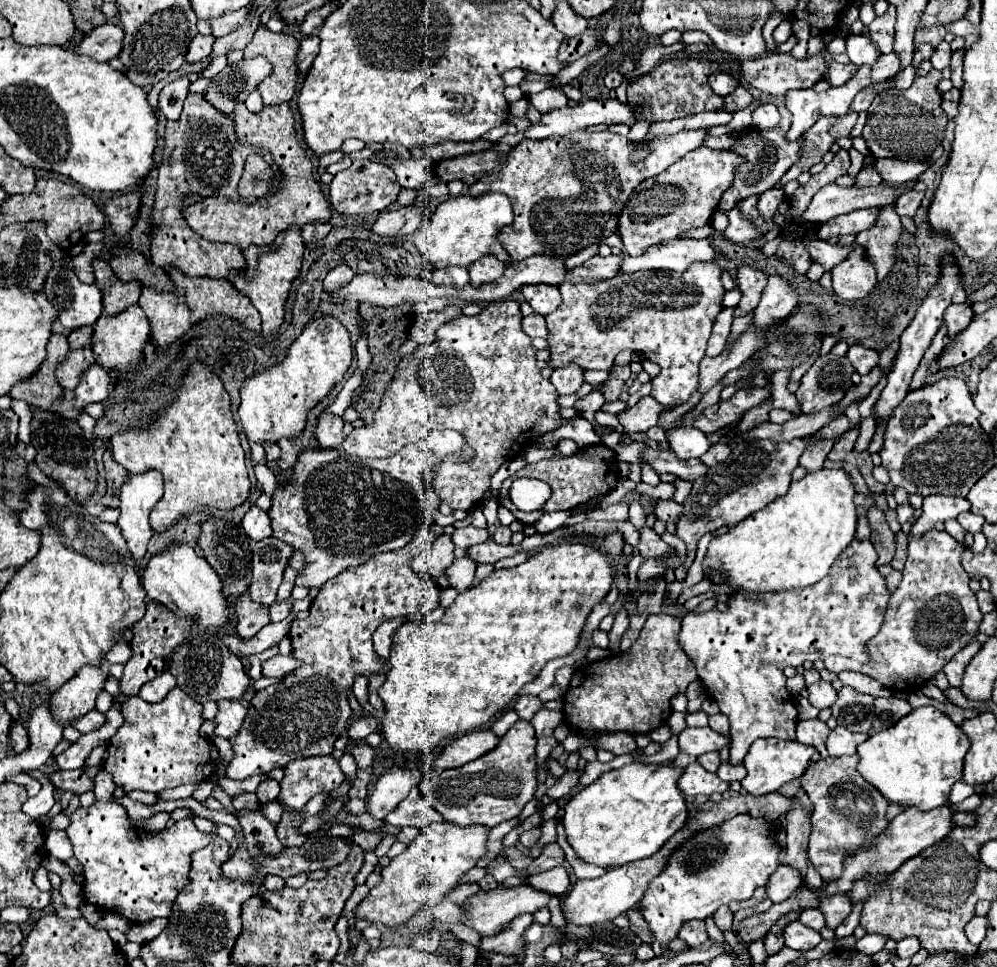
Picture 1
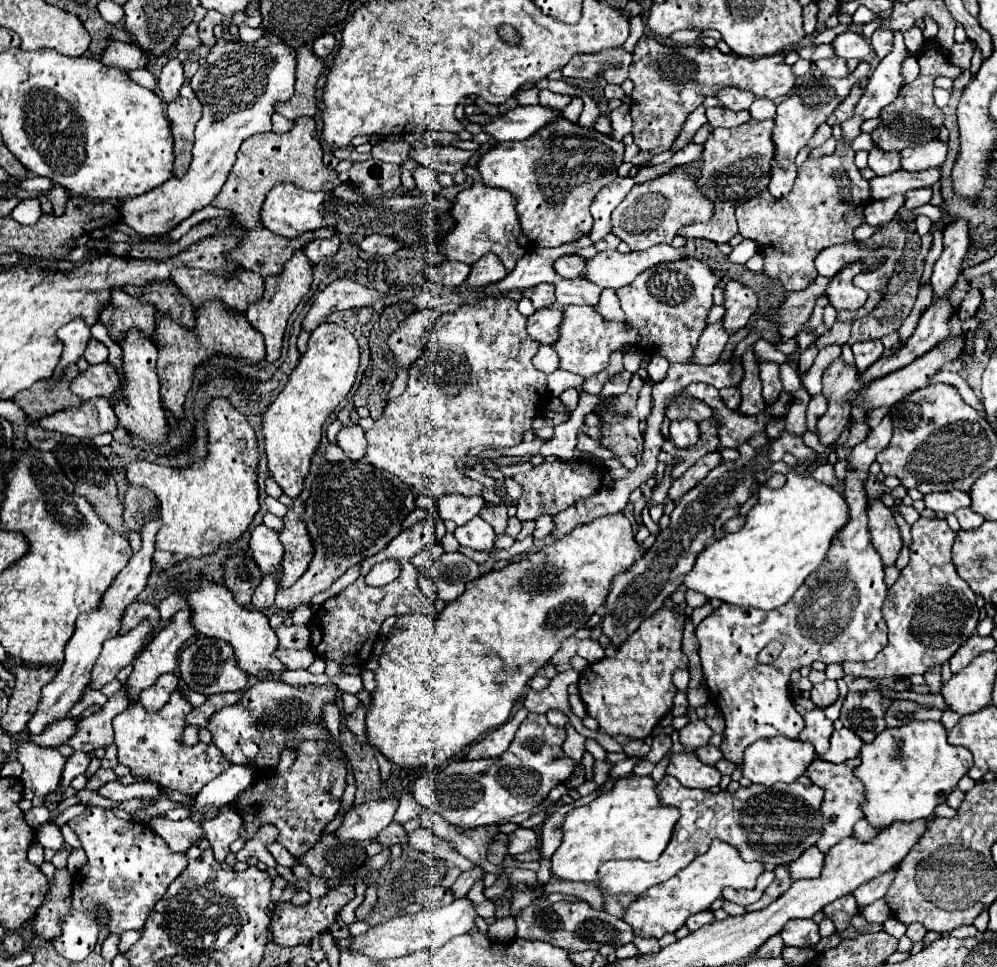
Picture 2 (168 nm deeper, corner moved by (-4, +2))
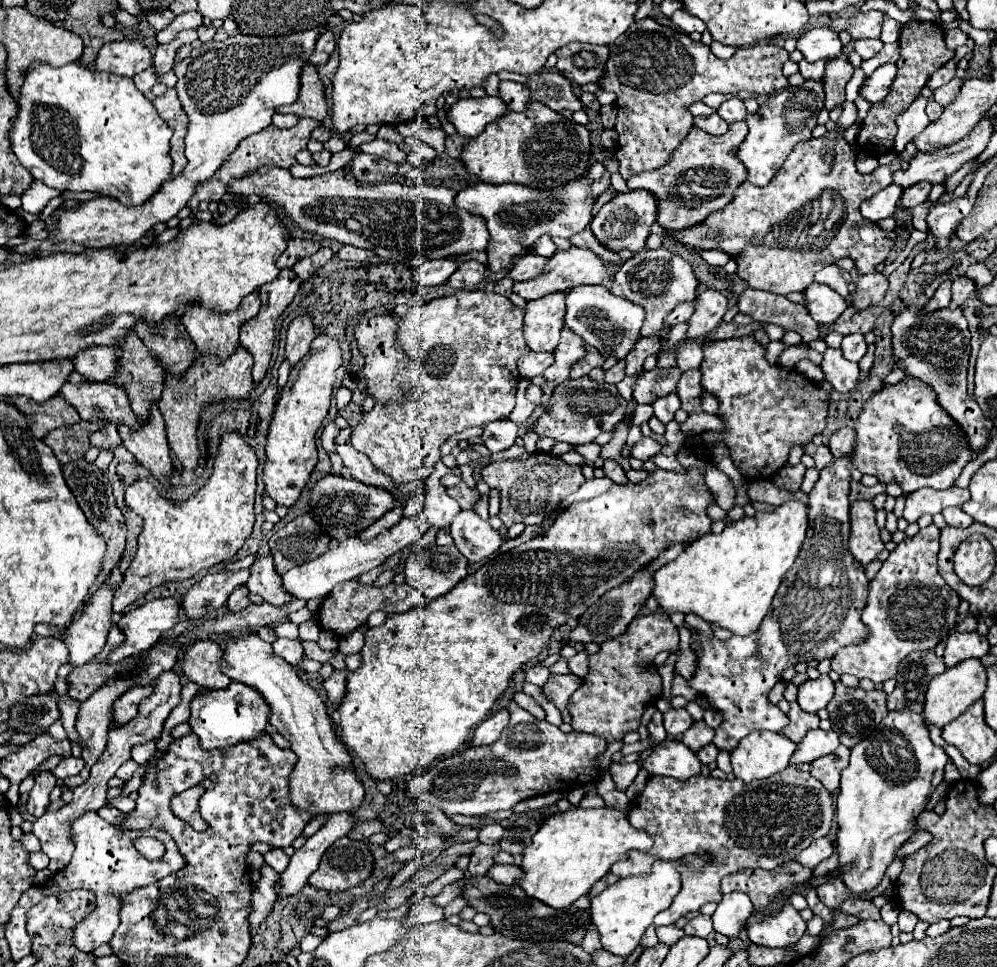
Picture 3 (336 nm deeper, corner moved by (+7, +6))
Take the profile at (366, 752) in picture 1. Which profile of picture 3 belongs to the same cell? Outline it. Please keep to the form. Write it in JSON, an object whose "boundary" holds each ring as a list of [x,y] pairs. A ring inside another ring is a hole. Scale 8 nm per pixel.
{"boundary":[[[348,668],[344,670],[334,670],[332,676],[328,680],[324,680],[324,688],[328,692],[328,698],[332,700],[334,706],[340,704],[344,692],[346,692],[346,676],[348,676]]]}

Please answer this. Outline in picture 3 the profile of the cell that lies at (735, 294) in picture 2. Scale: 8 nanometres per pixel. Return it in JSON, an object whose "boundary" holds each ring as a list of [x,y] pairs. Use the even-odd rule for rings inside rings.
{"boundary":[[[704,290],[696,296],[694,314],[686,320],[688,324],[688,338],[698,338],[708,334],[712,328],[718,326],[724,312],[728,310],[728,300],[718,290]]]}

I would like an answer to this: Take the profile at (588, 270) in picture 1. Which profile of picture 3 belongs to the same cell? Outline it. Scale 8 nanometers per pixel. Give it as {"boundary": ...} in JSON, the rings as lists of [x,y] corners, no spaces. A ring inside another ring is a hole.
{"boundary":[[[524,254],[520,256],[508,270],[508,278],[514,280],[514,282],[522,282],[522,280],[530,280],[534,276],[538,276],[542,272],[546,264],[546,258],[542,256],[536,256],[536,254]]]}

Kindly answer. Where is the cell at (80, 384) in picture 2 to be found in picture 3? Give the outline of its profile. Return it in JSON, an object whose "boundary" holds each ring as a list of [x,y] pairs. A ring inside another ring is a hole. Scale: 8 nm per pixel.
{"boundary":[[[68,382],[62,388],[62,396],[68,404],[72,404],[82,420],[96,422],[104,420],[108,424],[116,426],[130,426],[130,428],[140,428],[138,418],[134,416],[130,408],[130,400],[126,392],[108,382],[84,382],[84,384],[72,384]]]}

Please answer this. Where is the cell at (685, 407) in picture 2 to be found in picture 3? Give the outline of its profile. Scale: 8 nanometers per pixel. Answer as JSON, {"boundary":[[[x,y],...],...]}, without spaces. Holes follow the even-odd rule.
{"boundary":[[[654,368],[654,370],[644,370],[636,382],[634,382],[634,400],[638,404],[652,404],[656,398],[666,396],[670,392],[676,392],[676,384],[680,380],[680,368]]]}

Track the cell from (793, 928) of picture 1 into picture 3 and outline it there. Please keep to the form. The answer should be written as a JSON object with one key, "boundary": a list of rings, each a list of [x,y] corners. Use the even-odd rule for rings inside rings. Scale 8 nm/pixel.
{"boundary":[[[784,904],[782,910],[754,922],[746,930],[752,942],[770,948],[794,946],[804,932],[806,932],[806,922],[790,904]]]}

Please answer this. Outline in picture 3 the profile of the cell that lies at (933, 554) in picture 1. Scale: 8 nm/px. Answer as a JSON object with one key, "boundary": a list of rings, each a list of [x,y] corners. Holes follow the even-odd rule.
{"boundary":[[[930,524],[928,528],[920,528],[914,538],[904,538],[896,550],[890,552],[888,560],[868,586],[868,604],[862,612],[862,620],[868,626],[868,640],[864,640],[864,644],[840,648],[840,652],[832,656],[834,672],[884,682],[896,676],[898,664],[912,650],[932,650],[956,628],[960,596],[948,588],[938,574],[938,538],[940,530]]]}

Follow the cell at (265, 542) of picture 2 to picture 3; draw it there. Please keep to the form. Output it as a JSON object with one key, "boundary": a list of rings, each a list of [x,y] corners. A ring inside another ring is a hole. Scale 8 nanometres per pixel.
{"boundary":[[[258,556],[258,560],[250,568],[250,580],[246,586],[250,592],[260,594],[266,602],[276,604],[280,608],[290,600],[290,596],[280,586],[280,578],[276,576],[272,556]]]}

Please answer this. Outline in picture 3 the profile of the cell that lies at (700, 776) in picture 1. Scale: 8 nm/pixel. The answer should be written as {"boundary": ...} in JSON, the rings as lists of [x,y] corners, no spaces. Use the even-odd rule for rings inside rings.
{"boundary":[[[680,740],[660,742],[652,754],[644,758],[642,766],[648,774],[662,774],[678,780],[688,780],[700,772],[700,760]]]}

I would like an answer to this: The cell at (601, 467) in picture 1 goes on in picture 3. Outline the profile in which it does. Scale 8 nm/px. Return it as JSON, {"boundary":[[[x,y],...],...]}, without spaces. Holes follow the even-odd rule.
{"boundary":[[[532,454],[526,460],[504,460],[490,462],[480,472],[482,480],[500,490],[500,514],[504,526],[512,526],[514,522],[522,524],[540,524],[568,494],[576,492],[580,484],[584,484],[582,468],[570,466],[562,458],[552,458],[550,454]]]}

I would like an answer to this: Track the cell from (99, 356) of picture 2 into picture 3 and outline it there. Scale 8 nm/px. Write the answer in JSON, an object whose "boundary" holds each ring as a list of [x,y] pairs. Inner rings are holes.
{"boundary":[[[88,348],[76,356],[74,368],[88,380],[106,382],[116,376],[120,356],[122,352],[116,348]]]}

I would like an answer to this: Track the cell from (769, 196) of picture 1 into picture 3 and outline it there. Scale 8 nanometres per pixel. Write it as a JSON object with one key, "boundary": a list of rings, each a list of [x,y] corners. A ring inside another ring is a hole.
{"boundary":[[[806,80],[802,86],[788,86],[776,96],[770,96],[758,108],[756,114],[750,114],[746,118],[748,136],[740,144],[740,150],[736,152],[748,170],[746,180],[756,186],[766,186],[776,174],[776,170],[780,170],[780,164],[784,164],[792,148],[798,142],[806,142],[812,138],[812,128],[816,126],[816,116],[822,108],[824,108],[822,82]]]}

